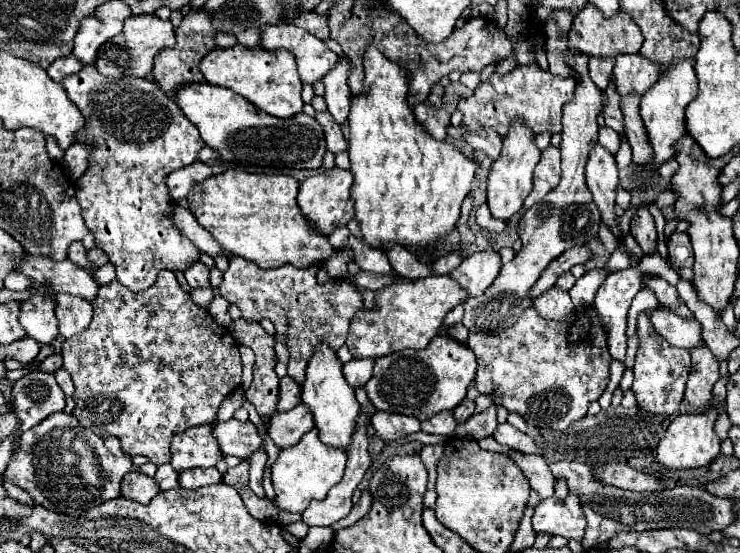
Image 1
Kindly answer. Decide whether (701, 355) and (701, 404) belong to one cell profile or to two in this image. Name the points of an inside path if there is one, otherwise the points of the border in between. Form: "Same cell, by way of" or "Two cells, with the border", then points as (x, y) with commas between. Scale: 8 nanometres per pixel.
Same cell, by way of (702, 380)

